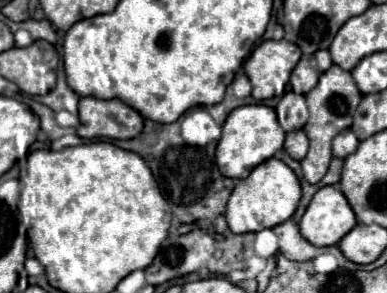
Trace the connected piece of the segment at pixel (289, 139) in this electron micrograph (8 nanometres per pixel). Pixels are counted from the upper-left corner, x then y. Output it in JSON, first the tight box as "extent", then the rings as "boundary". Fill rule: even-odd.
{"extent":[284,129,308,161],"boundary":[[[300,129],[300,131],[290,131],[286,133],[286,143],[284,143],[284,149],[288,151],[288,155],[296,161],[302,161],[308,153],[308,137],[306,133]]]}

